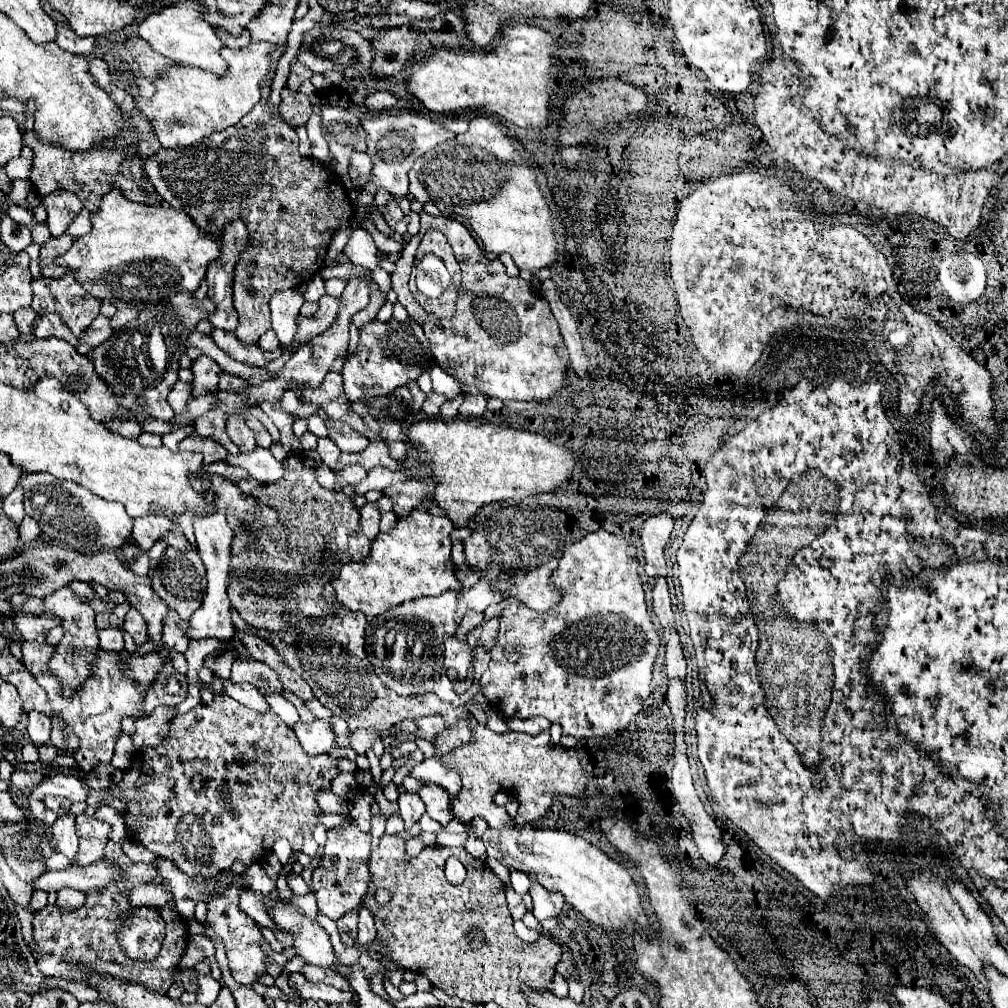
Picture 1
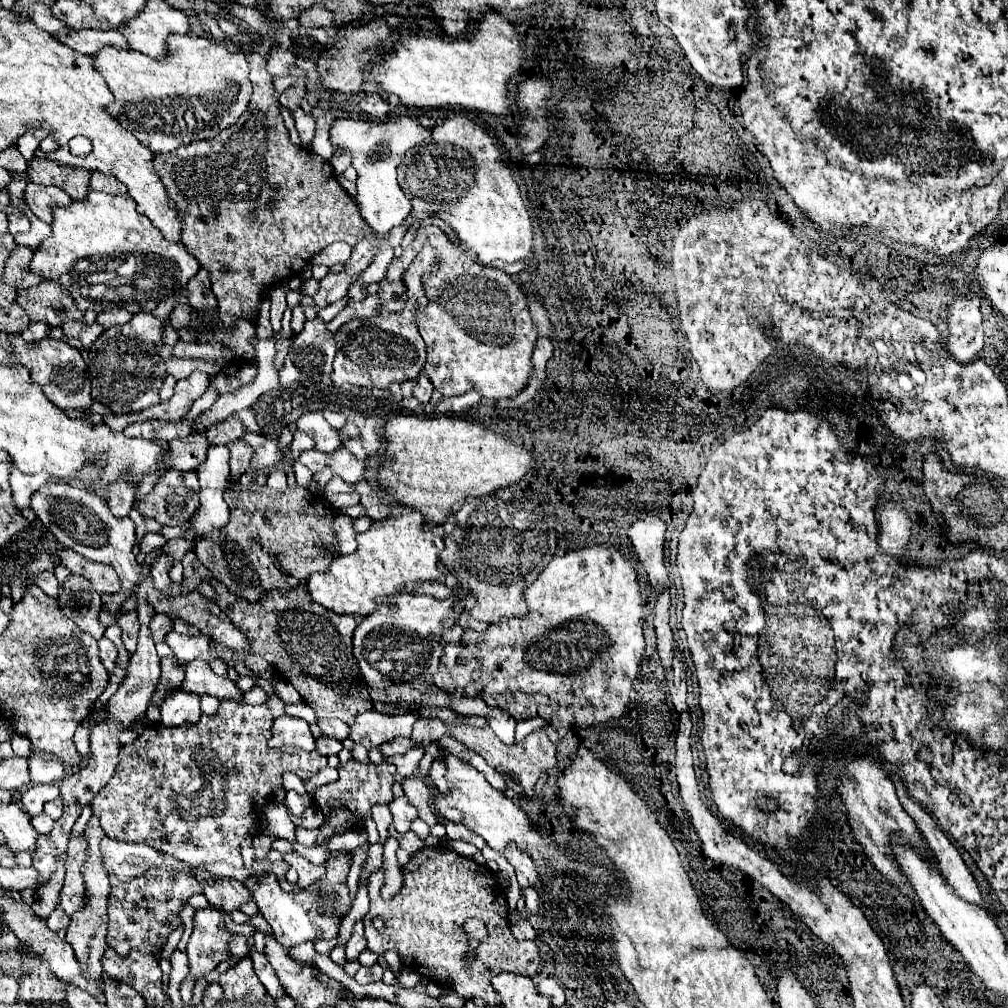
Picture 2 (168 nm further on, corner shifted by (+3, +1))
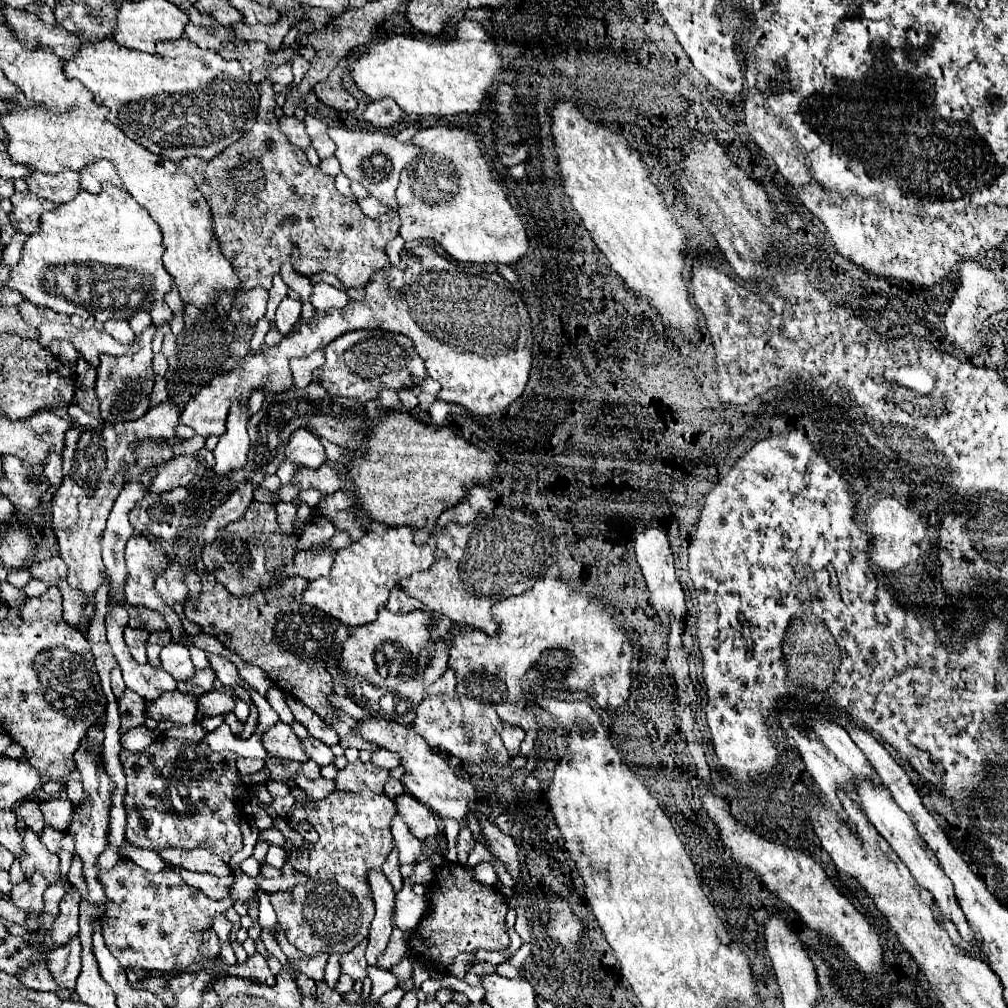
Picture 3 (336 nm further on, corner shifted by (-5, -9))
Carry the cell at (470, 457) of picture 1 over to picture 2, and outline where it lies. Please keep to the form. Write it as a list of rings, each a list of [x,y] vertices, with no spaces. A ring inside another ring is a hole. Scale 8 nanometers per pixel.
[[[397,414],[388,419],[383,427],[385,455],[379,467],[379,483],[389,489],[399,505],[413,507],[423,513],[427,523],[443,523],[449,511],[459,509],[467,497],[489,495],[501,487],[511,487],[519,483],[529,471],[533,471],[533,457],[525,447],[507,443],[495,437],[491,431],[471,425],[458,417],[415,417],[414,414]]]

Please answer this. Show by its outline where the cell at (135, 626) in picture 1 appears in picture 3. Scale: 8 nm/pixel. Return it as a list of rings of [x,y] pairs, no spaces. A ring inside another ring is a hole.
[[[131,627],[125,629],[125,643],[127,643],[133,659],[141,665],[147,663],[147,655],[145,655],[147,637],[149,637],[149,633],[145,629],[131,629]]]

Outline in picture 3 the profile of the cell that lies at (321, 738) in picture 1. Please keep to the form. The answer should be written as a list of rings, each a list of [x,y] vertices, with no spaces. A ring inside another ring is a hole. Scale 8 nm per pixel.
[[[277,721],[265,735],[263,735],[263,747],[271,753],[271,755],[279,755],[279,757],[289,757],[293,761],[307,761],[309,755],[303,749],[301,739],[295,735],[295,731],[291,729],[291,725]]]

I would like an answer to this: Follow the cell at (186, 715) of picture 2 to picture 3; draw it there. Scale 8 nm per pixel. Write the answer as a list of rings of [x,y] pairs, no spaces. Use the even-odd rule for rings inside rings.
[[[231,689],[225,691],[207,691],[199,697],[199,711],[203,717],[215,717],[233,711],[233,697],[237,697]]]

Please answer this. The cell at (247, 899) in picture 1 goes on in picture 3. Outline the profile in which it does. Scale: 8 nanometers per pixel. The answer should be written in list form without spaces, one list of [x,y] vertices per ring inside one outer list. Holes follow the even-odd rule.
[[[181,869],[179,873],[185,879],[185,883],[195,885],[209,899],[221,901],[221,899],[227,899],[231,895],[231,885],[233,885],[233,879],[235,879],[233,875],[215,877],[215,875],[207,875],[207,873],[191,873],[191,871],[185,871],[185,869]]]

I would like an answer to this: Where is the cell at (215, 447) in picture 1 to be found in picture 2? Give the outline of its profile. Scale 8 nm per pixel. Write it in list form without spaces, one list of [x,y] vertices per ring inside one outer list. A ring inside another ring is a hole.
[[[203,433],[187,435],[185,439],[175,439],[173,443],[169,443],[165,467],[177,471],[195,471],[205,461],[207,449],[209,441]]]

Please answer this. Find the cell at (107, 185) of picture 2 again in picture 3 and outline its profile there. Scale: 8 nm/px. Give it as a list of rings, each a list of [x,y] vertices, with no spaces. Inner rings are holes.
[[[81,171],[81,187],[89,193],[99,193],[101,191],[101,183],[97,179],[93,179],[87,171]]]

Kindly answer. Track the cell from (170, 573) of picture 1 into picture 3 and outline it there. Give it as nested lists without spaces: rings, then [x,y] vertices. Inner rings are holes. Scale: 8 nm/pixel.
[[[207,653],[207,659],[211,661],[211,669],[215,671],[217,679],[219,679],[225,687],[233,687],[233,685],[243,685],[243,683],[245,683],[245,681],[239,677],[237,667],[235,667],[231,661],[227,661],[225,657]]]

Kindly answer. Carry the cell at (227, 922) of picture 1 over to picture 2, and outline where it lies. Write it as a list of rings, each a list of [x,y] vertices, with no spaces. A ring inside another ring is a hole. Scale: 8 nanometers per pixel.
[[[215,907],[199,909],[193,919],[193,933],[187,943],[189,973],[197,981],[213,971],[213,959],[227,961],[225,945],[231,933],[223,927],[223,913]]]

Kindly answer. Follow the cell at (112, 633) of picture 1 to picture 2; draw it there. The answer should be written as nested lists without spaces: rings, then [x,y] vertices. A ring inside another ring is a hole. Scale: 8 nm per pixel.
[[[101,637],[101,639],[99,639],[99,649],[101,649],[101,663],[103,663],[105,669],[111,673],[111,671],[115,669],[117,649],[115,649],[115,645],[113,645],[107,637]]]

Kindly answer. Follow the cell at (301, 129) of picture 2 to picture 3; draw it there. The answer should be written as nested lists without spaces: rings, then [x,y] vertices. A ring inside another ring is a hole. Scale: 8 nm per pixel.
[[[295,115],[283,117],[283,119],[279,119],[279,123],[281,123],[281,131],[287,135],[287,139],[293,145],[299,145],[301,149],[307,149],[311,145],[311,137],[305,131],[305,123],[299,121]]]

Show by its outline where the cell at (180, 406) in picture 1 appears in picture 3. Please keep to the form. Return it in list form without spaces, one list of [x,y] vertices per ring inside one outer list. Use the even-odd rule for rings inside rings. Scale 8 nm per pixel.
[[[163,377],[155,379],[155,389],[153,389],[153,399],[151,405],[159,405],[163,401],[169,401],[169,391],[167,391],[167,381]]]

